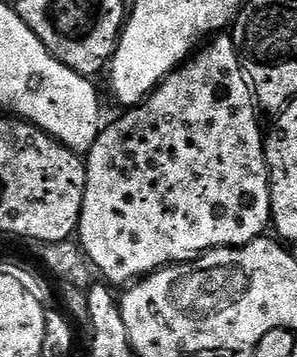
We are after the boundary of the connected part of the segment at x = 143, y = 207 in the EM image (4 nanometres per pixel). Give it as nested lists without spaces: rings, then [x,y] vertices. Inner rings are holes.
[[[219,34],[206,47],[196,51],[190,59],[171,72],[142,104],[126,109],[120,120],[113,121],[108,128],[106,125],[100,131],[93,146],[85,154],[87,181],[77,229],[77,240],[82,247],[83,255],[94,265],[98,275],[100,272],[104,276],[100,277],[108,285],[130,285],[166,265],[186,264],[189,260],[198,260],[204,252],[212,252],[215,248],[244,248],[246,244],[260,239],[266,233],[263,231],[272,223],[271,173],[267,170],[265,132],[264,129],[259,129],[259,120],[255,117],[255,112],[257,113],[257,101],[247,79],[240,49],[237,47],[236,41],[234,44],[227,34]]]

